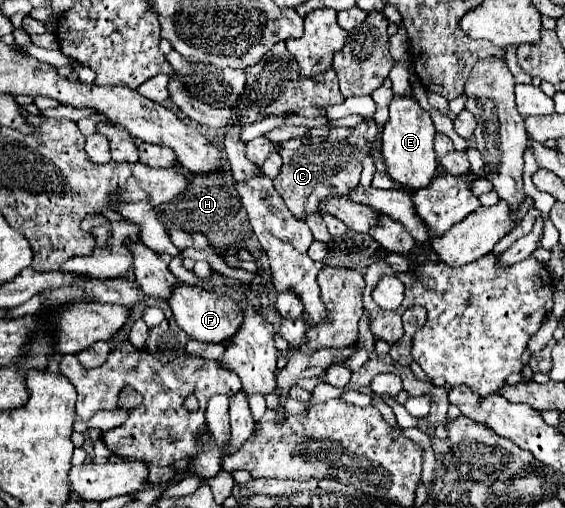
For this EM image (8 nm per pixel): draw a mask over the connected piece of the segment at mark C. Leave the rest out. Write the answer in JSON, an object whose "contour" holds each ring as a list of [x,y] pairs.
{"contour":[[[366,116],[356,124],[346,142],[324,142],[322,150],[310,150],[308,144],[302,144],[296,152],[284,156],[282,170],[274,178],[274,188],[284,198],[288,210],[296,218],[304,218],[310,212],[318,212],[318,202],[328,196],[346,196],[352,188],[358,186],[362,162],[370,154],[372,144],[378,140],[378,126],[372,116]]]}

